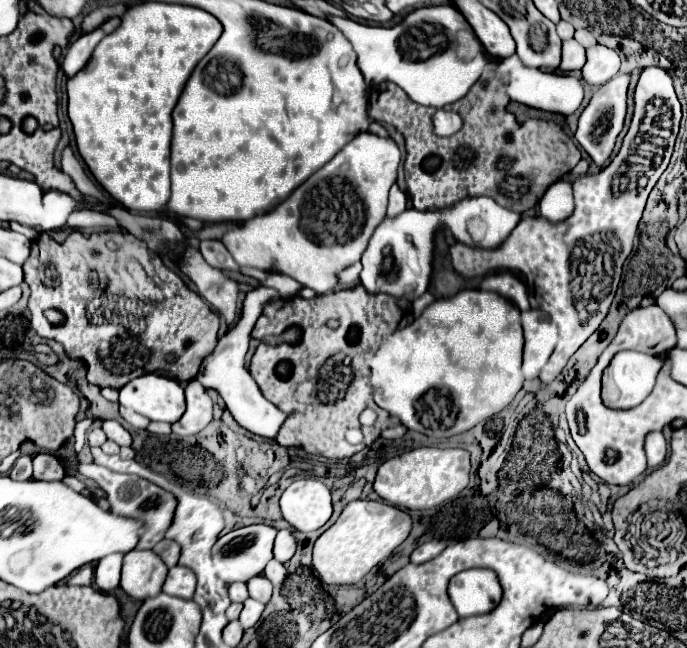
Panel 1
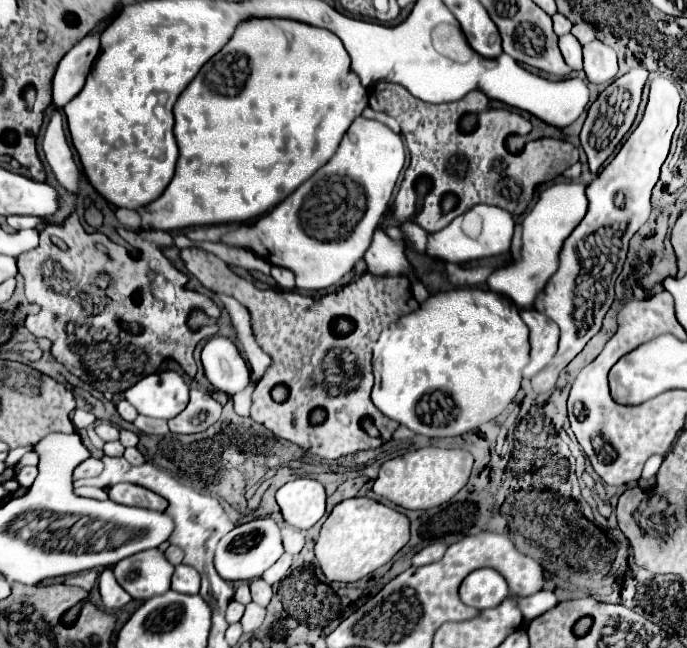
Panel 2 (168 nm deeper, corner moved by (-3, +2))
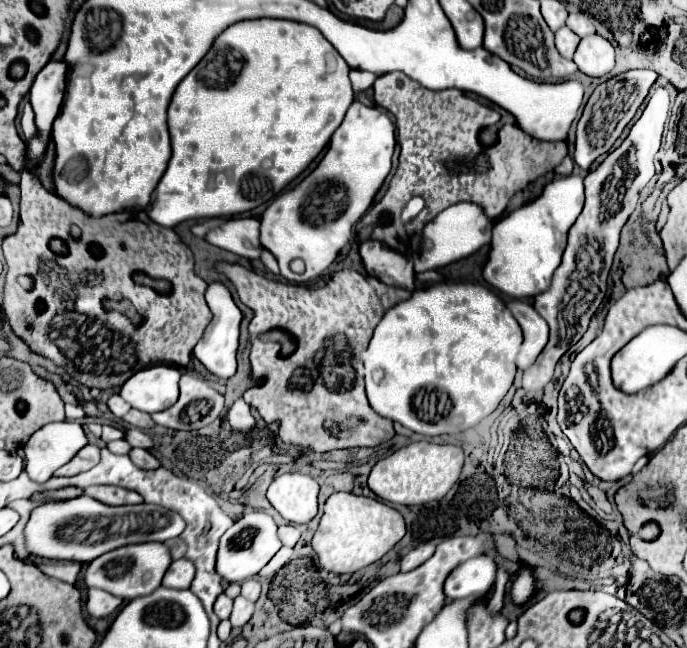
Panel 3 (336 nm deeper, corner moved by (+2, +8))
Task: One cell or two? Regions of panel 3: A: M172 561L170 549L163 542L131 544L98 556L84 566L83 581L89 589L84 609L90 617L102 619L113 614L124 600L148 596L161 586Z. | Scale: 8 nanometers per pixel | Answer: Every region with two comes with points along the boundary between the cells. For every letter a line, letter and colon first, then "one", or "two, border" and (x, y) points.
A: two, border (88, 588), (92, 586), (101, 587), (105, 591), (118, 595), (123, 600)

